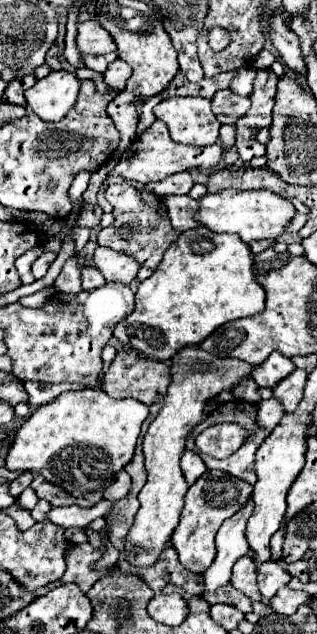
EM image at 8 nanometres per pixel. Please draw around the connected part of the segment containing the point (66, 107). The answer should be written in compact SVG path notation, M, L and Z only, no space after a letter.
M52 71L26 91L26 107L44 121L62 121L76 103L80 81L74 73Z

